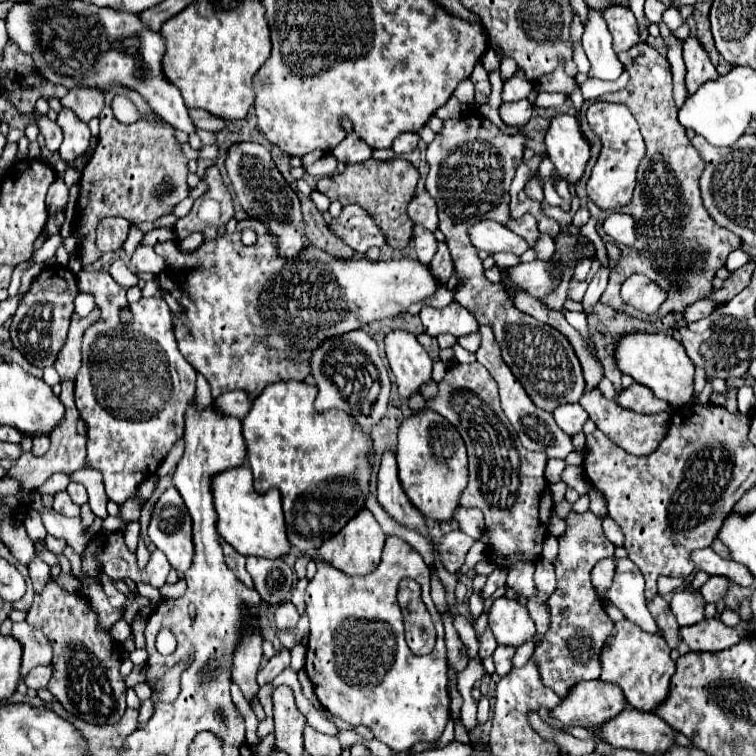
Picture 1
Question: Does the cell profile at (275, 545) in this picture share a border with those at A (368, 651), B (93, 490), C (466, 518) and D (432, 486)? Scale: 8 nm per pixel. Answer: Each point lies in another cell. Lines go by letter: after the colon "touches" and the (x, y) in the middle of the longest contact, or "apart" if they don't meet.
A: apart
B: apart
C: apart
D: apart

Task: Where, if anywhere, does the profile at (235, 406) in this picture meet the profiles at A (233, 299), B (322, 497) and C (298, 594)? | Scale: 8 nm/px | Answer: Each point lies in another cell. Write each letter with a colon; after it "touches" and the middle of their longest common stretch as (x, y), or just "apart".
A: touches (234, 390)
B: touches (249, 410)
C: apart

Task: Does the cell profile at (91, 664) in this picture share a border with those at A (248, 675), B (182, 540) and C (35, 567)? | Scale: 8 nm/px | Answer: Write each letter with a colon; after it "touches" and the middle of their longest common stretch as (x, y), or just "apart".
A: apart
B: apart
C: touches (43, 587)

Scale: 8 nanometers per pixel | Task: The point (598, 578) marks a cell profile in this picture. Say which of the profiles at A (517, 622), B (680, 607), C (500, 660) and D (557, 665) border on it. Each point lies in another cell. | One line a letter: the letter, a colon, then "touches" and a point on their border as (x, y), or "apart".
A: apart
B: apart
C: apart
D: touches (591, 577)

